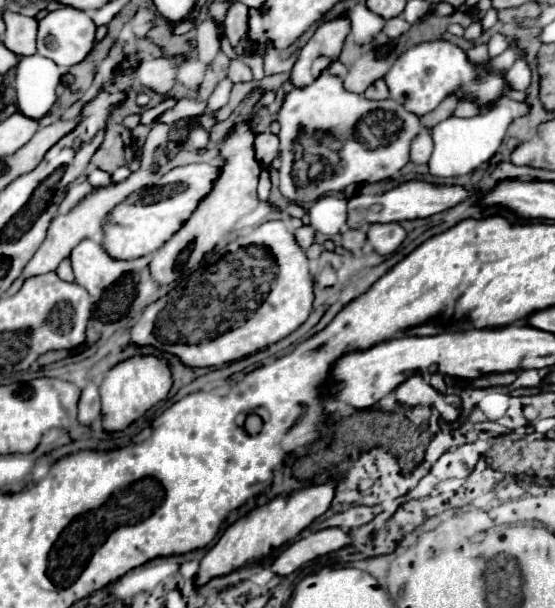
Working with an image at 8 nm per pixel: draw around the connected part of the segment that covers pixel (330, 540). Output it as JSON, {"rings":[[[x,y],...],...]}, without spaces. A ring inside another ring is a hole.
{"rings":[[[340,529],[316,531],[308,537],[302,537],[298,541],[290,543],[288,547],[284,547],[284,551],[280,551],[280,555],[270,565],[270,569],[272,569],[272,573],[286,577],[292,571],[296,571],[300,565],[304,565],[306,561],[312,561],[330,551],[336,551],[336,549],[344,547],[348,541],[350,541],[348,533],[344,533]]]}

